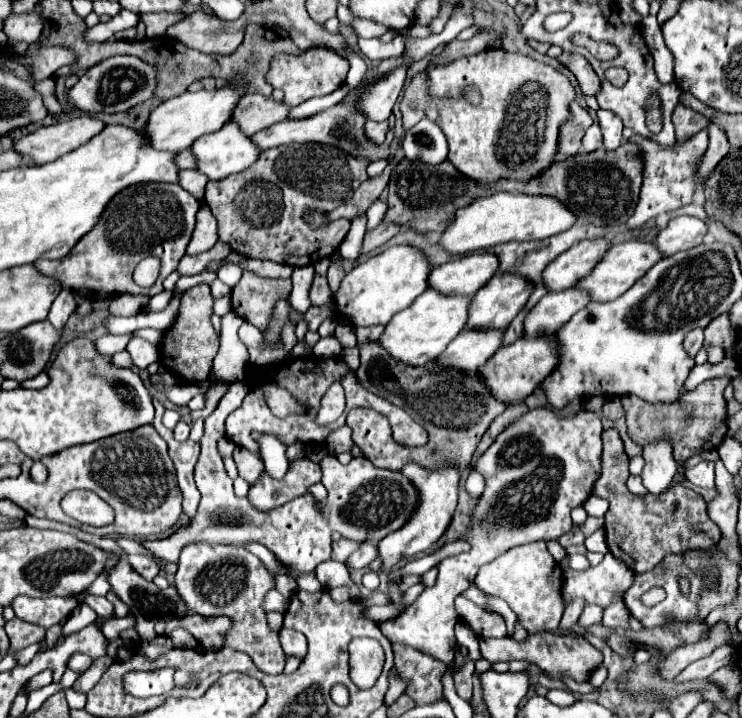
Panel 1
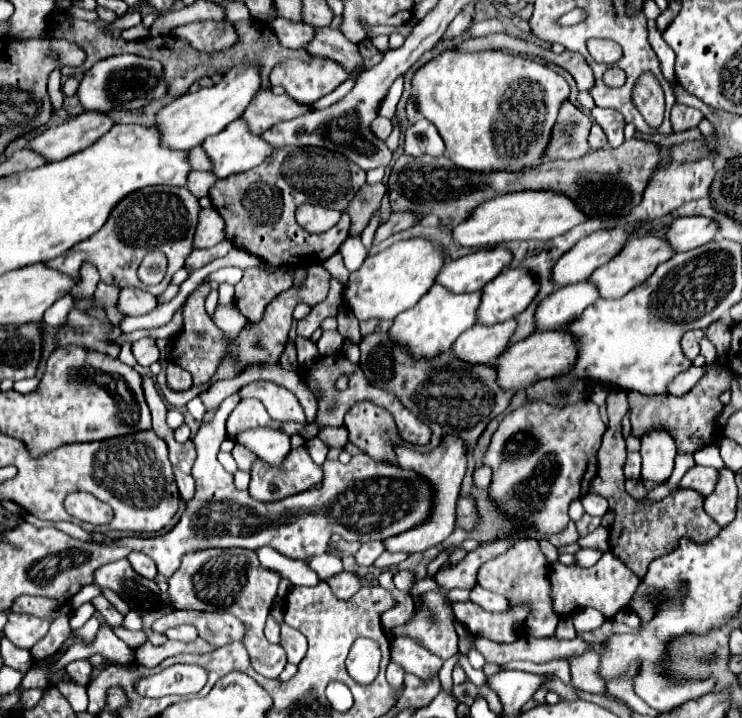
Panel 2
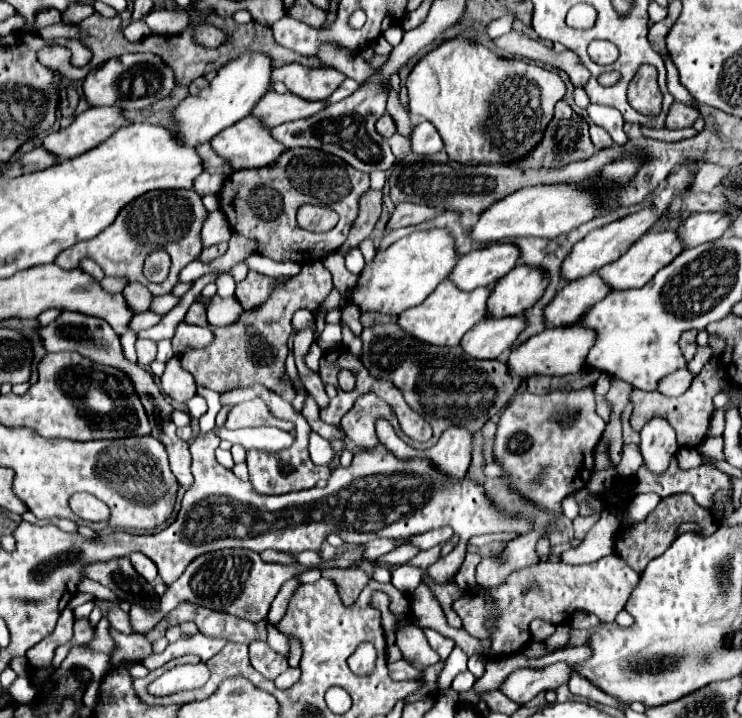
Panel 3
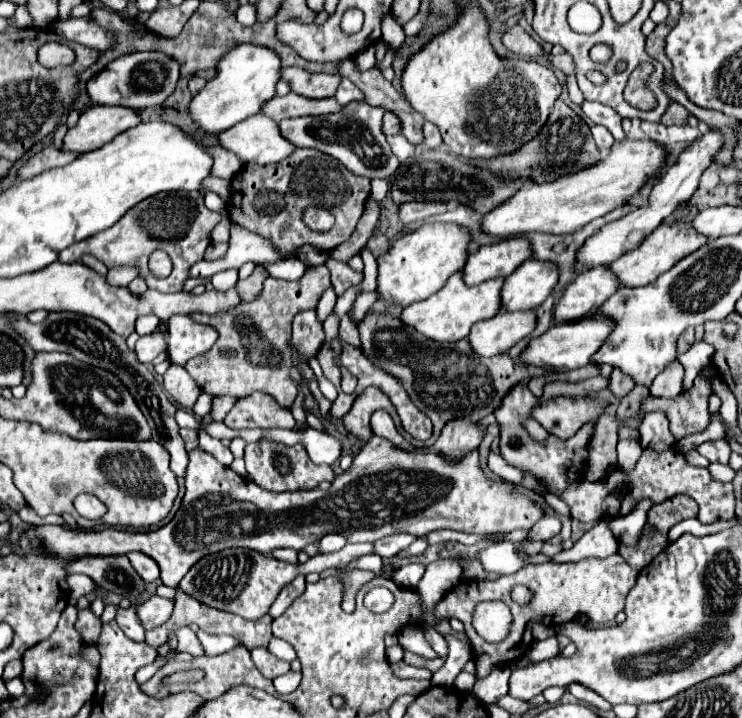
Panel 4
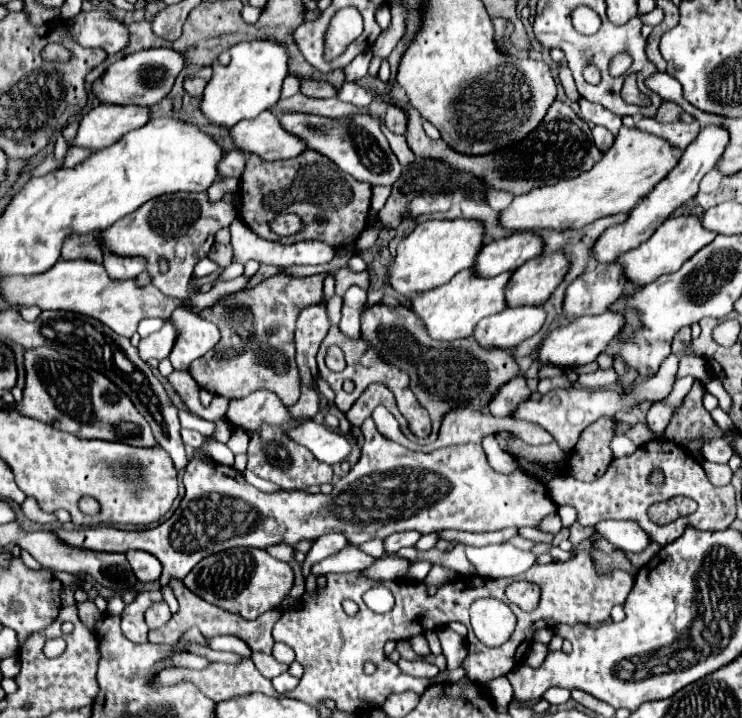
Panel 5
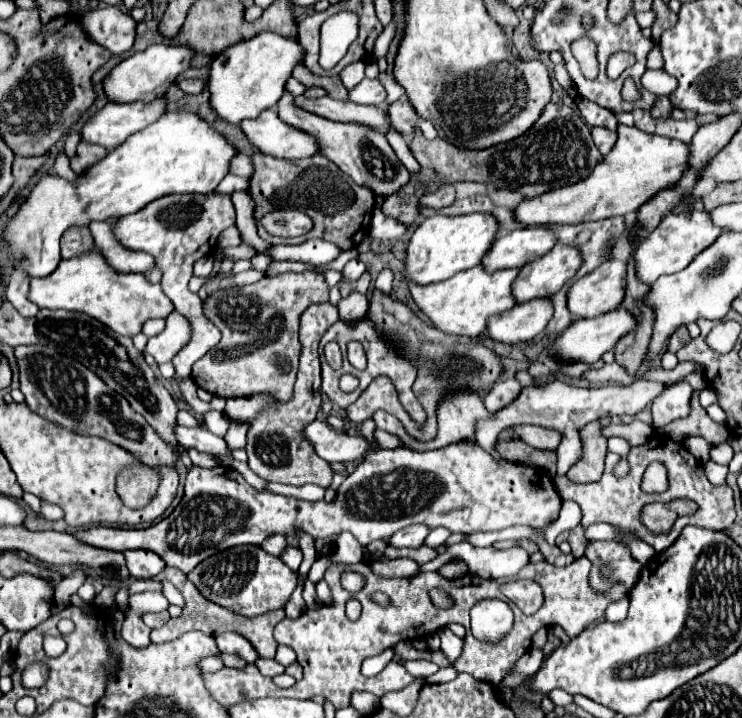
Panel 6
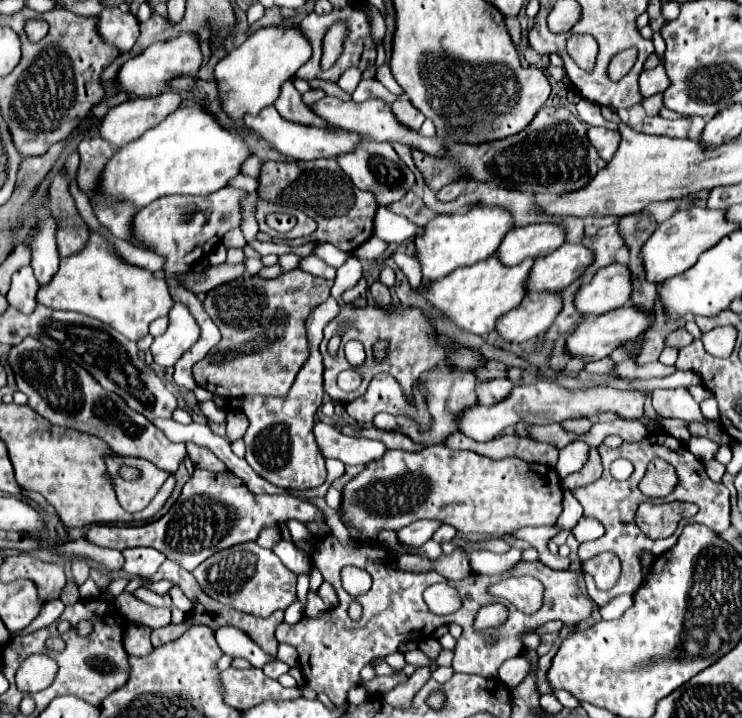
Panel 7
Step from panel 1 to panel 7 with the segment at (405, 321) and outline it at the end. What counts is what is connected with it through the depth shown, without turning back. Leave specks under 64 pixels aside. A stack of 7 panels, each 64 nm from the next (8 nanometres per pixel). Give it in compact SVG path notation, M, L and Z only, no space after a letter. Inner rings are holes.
M394 252L391 257L398 264L398 268L408 276L410 286L418 288L418 266L416 266L416 258L406 256L406 254L398 254L398 252ZM490 256L486 260L480 260L466 268L456 268L448 276L436 280L430 284L428 294L424 298L438 308L444 316L448 316L452 322L456 322L458 328L474 332L474 334L490 334L496 328L496 322L516 308L522 298L526 296L526 280L530 274L534 260L526 258L524 262L516 266L504 266L498 256Z

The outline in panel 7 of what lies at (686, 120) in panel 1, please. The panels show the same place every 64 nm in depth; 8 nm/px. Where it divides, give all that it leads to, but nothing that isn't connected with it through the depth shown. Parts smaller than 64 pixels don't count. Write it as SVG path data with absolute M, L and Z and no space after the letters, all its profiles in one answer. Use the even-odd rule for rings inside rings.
M654 94L650 98L644 98L642 106L644 106L644 110L646 110L648 116L658 116L658 110L664 106L662 104L662 94Z

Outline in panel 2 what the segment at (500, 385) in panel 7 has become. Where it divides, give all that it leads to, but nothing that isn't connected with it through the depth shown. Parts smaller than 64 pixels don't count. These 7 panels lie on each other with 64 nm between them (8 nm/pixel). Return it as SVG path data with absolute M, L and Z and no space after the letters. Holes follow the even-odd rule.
M526 400L522 406L502 418L498 430L492 436L490 448L484 458L484 466L490 466L494 472L490 496L500 504L502 510L518 520L530 522L538 532L562 532L570 522L568 504L582 498L588 492L592 478L596 476L596 452L600 448L604 430L606 424L602 422L598 406L592 400L582 400L566 406L552 406L542 400Z

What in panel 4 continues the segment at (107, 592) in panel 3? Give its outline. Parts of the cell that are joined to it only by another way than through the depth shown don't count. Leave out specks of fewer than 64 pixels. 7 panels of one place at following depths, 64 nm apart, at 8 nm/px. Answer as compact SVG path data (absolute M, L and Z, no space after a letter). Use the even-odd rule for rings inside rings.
M70 574L67 576L67 582L71 598L78 599L81 596L98 590L96 584L86 575Z

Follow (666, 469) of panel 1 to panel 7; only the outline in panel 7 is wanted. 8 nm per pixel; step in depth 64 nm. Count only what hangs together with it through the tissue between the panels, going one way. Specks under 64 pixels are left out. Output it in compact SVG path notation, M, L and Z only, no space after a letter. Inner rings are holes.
M674 388L674 390L652 390L652 406L658 416L664 418L678 418L684 416L704 416L700 412L698 402L690 396L686 388Z

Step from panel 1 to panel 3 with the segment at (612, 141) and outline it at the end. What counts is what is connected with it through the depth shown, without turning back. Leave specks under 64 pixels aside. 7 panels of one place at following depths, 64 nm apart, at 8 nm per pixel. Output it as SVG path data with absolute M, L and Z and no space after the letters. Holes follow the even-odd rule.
M588 104L586 106L588 118L592 120L592 124L602 126L614 140L614 144L624 146L628 142L628 136L624 134L622 126L624 126L624 118L620 116L620 112L616 108L610 106L600 106L600 104Z

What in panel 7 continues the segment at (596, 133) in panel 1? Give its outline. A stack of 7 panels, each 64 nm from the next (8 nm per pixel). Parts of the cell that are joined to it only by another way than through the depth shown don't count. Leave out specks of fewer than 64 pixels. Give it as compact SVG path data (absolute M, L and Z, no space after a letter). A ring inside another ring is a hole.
M588 128L588 140L598 150L602 160L612 160L612 156L618 150L620 144L620 132L618 130L606 130L606 128Z

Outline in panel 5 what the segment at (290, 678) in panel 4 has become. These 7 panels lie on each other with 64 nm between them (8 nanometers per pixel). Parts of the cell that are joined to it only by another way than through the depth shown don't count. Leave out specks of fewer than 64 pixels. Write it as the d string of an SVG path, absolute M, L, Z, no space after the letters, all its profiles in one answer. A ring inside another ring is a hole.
M284 672L284 674L276 676L276 678L272 678L272 684L274 684L274 688L276 688L280 694L286 694L286 692L294 690L298 682L300 682L300 680L294 678L294 676L290 676L288 672Z

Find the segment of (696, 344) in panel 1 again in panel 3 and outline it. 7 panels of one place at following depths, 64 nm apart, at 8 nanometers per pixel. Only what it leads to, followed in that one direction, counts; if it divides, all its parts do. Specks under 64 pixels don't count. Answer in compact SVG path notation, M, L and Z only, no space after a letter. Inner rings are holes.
M686 330L680 338L680 350L684 354L684 358L690 358L694 356L694 350L696 350L696 334L698 330Z

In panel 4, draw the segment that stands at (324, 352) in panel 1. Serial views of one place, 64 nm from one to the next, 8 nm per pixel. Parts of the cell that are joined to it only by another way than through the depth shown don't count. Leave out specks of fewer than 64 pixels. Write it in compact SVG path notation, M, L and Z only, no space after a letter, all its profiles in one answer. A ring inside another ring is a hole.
M334 310L328 314L328 318L324 320L324 330L326 330L326 338L328 340L332 340L332 338L336 338L336 334L338 334L338 322L340 322L340 318L334 314Z

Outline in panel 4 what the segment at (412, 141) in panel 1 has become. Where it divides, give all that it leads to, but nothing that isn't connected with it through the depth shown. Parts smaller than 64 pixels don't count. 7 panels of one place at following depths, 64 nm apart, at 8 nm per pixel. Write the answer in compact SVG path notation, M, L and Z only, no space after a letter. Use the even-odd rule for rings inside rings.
M432 122L424 124L424 146L426 148L438 148L442 144L442 136L438 132L438 128Z

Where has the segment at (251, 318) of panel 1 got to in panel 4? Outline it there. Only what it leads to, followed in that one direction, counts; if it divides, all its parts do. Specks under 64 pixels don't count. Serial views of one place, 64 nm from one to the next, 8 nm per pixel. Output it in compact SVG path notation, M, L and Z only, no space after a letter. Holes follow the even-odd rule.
M256 266L256 270L252 272L250 278L246 278L246 280L238 280L236 288L238 288L240 298L242 298L244 302L254 300L254 298L260 294L260 290L262 290L262 282L264 282L268 276L270 276L270 274L266 272L266 268Z

